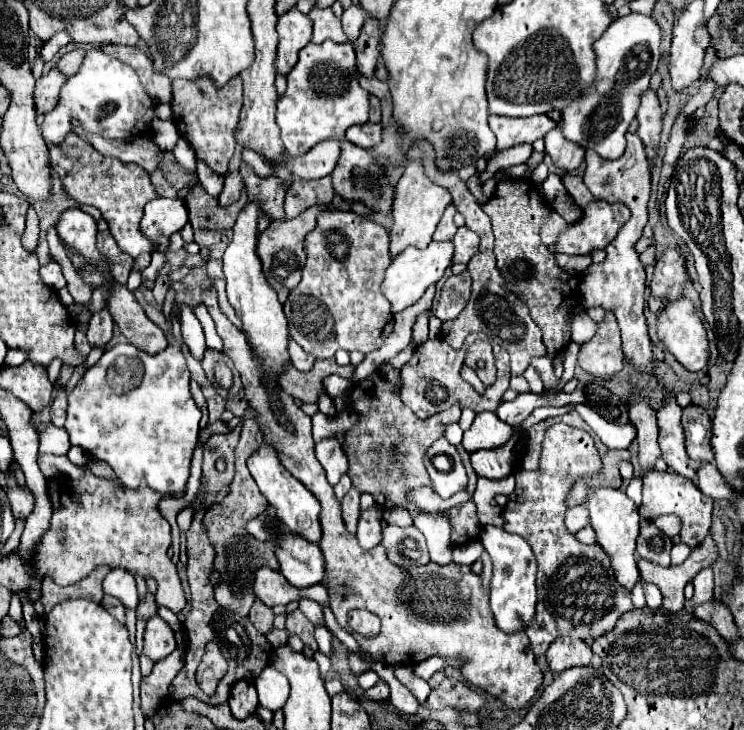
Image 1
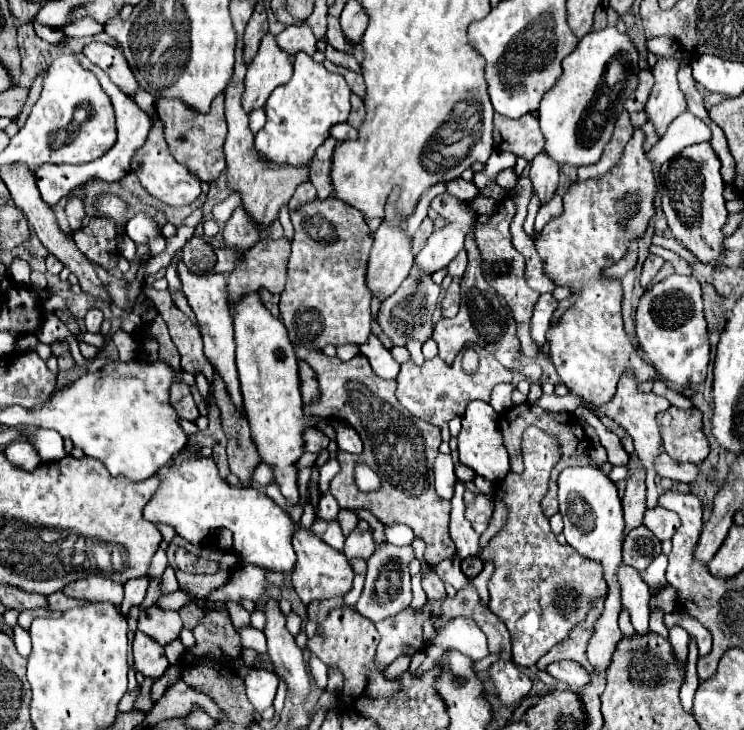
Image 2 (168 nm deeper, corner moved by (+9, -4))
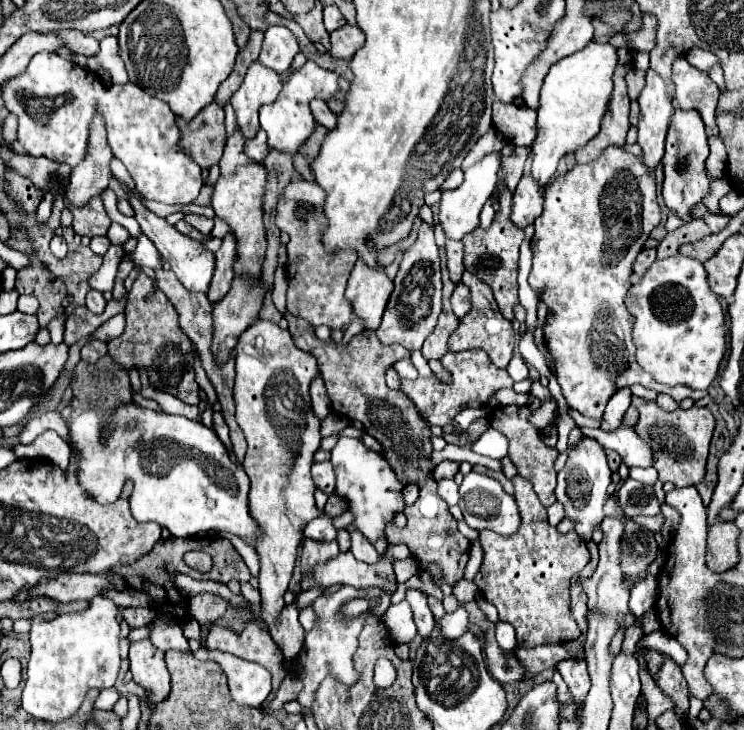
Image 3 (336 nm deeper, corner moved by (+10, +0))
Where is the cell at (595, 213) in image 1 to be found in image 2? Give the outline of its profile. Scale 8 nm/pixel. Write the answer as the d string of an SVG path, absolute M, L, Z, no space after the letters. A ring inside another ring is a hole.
M634 130L626 144L622 162L598 182L574 182L564 194L564 214L550 220L536 240L536 250L546 262L546 272L556 284L572 286L580 292L580 300L568 308L558 328L550 328L550 358L562 382L570 392L602 406L616 390L618 374L634 370L644 382L660 378L652 364L638 358L636 348L624 332L622 324L622 286L620 280L602 280L600 270L616 264L628 250L630 242L644 234L654 214L656 182L652 164L644 152L644 132Z

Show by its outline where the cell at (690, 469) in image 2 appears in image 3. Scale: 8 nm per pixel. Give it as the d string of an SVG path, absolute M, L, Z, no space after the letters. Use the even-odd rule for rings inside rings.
M621 426L617 432L603 432L603 430L591 430L591 428L581 428L583 434L597 438L607 450L615 450L623 464L627 468L633 466L641 466L641 468L649 468L653 462L653 450L649 450L649 444L643 442L635 430L631 430L629 426Z

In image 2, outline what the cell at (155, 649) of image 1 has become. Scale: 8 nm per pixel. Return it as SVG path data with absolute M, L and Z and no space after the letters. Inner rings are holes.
M136 630L132 646L134 646L134 668L138 672L154 680L166 672L168 658L164 654L164 648L158 642L154 642L154 638Z

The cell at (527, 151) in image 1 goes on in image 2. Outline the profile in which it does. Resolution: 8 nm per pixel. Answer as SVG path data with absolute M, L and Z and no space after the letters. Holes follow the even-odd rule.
M456 178L452 182L448 182L448 192L452 196L456 196L458 200L472 200L478 194L478 188L472 186L472 182L466 182L462 178Z

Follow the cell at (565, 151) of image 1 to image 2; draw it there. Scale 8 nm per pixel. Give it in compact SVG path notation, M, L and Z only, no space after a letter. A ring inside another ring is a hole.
M540 152L530 162L530 180L540 198L540 204L548 202L554 196L558 186L558 176L560 176L560 164L552 160L546 152Z

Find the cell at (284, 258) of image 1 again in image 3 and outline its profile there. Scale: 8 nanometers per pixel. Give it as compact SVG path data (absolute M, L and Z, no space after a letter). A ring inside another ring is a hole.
M235 278L231 284L231 290L225 294L223 300L219 300L213 306L213 342L211 342L211 352L217 358L217 364L225 364L225 360L231 356L239 336L257 320L263 294L265 294L265 284L259 280L255 286L247 278Z

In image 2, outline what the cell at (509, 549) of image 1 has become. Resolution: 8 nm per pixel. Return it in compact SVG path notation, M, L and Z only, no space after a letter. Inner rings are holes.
M480 494L480 496L476 496L476 504L466 508L466 518L470 520L472 528L478 534L482 534L488 528L488 520L492 518L492 512L494 512L492 496Z

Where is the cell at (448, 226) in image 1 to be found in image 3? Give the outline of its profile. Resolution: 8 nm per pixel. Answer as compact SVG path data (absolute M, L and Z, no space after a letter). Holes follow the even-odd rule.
M421 224L417 242L403 254L399 264L399 272L395 276L395 290L387 302L387 310L383 314L381 326L377 328L377 338L383 346L401 344L409 352L419 350L425 338L431 334L437 318L441 314L441 272L439 272L439 256L437 244L433 240L433 228L429 224Z

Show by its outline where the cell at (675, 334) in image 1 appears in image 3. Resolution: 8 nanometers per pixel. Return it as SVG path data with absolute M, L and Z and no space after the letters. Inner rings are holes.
M683 254L655 260L641 282L629 288L625 304L633 316L639 366L665 386L683 384L693 390L707 390L727 350L727 328L721 302L709 290L703 264Z

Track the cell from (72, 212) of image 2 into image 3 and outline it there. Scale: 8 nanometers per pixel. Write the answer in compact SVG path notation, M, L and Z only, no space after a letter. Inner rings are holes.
M97 114L89 128L89 148L83 162L79 162L69 176L69 186L65 194L75 206L83 206L91 196L99 196L111 180L111 162L113 154L107 146L105 122Z

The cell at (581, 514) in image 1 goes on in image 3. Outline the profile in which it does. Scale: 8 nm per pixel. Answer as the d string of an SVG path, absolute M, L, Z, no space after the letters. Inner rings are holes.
M555 502L555 504L549 506L547 510L549 510L549 522L551 522L553 526L557 526L557 524L565 518L565 508L563 508L561 502Z

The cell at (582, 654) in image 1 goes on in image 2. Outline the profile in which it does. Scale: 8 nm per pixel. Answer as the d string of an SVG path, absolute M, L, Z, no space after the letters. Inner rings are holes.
M570 660L552 662L550 666L546 666L546 672L558 682L568 684L572 690L580 690L584 684L590 682L588 672L582 666L578 666L578 662L570 662Z

